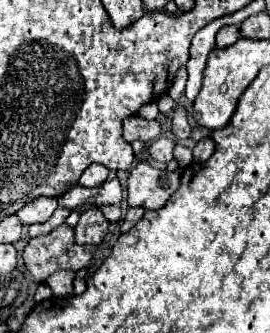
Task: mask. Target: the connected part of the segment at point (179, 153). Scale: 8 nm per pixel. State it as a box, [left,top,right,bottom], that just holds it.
[173,145,191,167]

